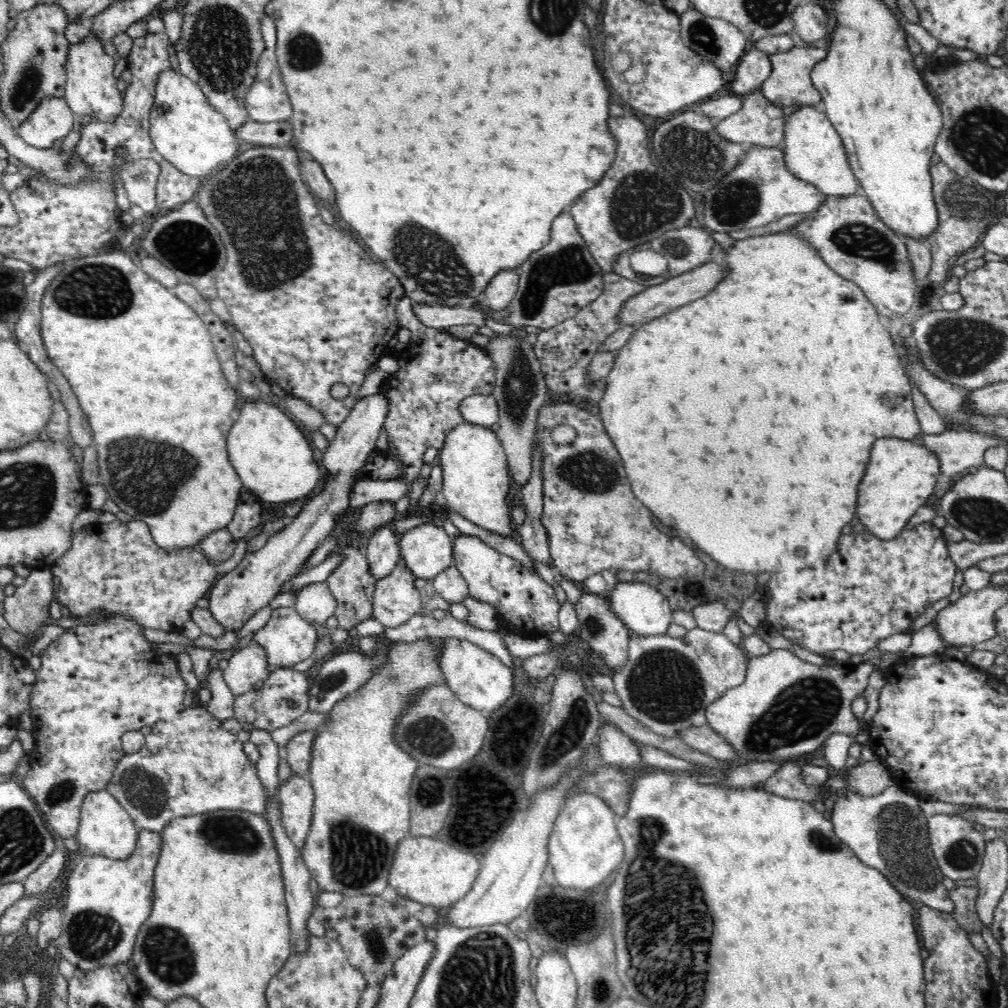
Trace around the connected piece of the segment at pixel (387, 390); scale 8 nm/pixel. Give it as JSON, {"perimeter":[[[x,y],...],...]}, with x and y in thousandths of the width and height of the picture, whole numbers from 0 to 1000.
{"perimeter":[[[401,294],[393,302],[396,322],[409,330],[409,339],[399,344],[393,352],[397,368],[386,373],[375,391],[386,397],[385,411],[381,415],[385,447],[400,460],[400,470],[394,476],[409,479],[416,472],[425,444],[437,446],[442,431],[460,416],[455,408],[457,400],[471,392],[489,392],[492,384],[490,359],[482,349],[455,337],[442,327],[431,326],[421,321],[409,309],[409,297]]]}

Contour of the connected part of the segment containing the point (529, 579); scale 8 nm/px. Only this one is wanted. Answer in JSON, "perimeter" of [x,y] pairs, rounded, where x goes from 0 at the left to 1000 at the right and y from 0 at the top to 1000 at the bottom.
{"perimeter":[[[458,530],[450,534],[449,555],[449,561],[464,578],[467,593],[487,599],[494,605],[494,623],[513,629],[555,624],[554,605],[557,599],[552,593],[551,582],[544,580],[532,566],[494,548],[474,533]]]}

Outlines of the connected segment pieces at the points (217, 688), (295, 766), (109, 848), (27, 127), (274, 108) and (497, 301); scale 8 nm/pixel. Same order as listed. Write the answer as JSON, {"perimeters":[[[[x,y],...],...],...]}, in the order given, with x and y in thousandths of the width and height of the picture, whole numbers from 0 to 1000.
{"perimeters":[[[[216,662],[208,666],[205,682],[209,687],[209,694],[205,699],[200,699],[202,703],[220,715],[232,712],[233,688],[226,682],[220,665]]],[[[314,724],[301,725],[292,729],[283,740],[284,756],[288,758],[291,768],[306,771],[309,744]]],[[[106,784],[87,786],[80,803],[80,817],[75,832],[81,845],[104,849],[111,853],[125,853],[136,841],[138,822],[131,812]]],[[[46,95],[16,132],[35,147],[58,146],[63,137],[73,129],[73,114],[65,99]]],[[[263,12],[262,16],[260,16],[260,22],[258,22],[258,31],[260,31],[260,36],[262,36],[264,50],[260,52],[258,60],[254,62],[256,73],[254,73],[252,83],[244,91],[244,109],[247,116],[254,121],[264,123],[264,121],[287,120],[291,115],[290,102],[283,88],[278,66],[276,66],[276,62],[274,62],[274,26],[272,26],[271,17],[266,17]]],[[[496,268],[488,276],[488,280],[486,280],[486,284],[480,292],[483,304],[488,308],[502,308],[502,306],[505,306],[508,296],[510,296],[512,288],[514,288],[513,269]]]]}

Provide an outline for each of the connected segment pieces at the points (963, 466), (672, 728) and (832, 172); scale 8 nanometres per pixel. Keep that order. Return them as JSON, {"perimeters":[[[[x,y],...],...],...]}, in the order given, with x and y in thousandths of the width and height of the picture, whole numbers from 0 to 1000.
{"perimeters":[[[[943,424],[935,431],[913,431],[909,437],[931,452],[935,470],[946,474],[975,464],[978,446],[997,440],[997,437],[989,433],[949,424]]],[[[690,621],[683,625],[680,632],[673,634],[662,629],[653,631],[625,631],[623,657],[607,667],[610,687],[618,696],[618,703],[627,712],[642,720],[648,726],[662,731],[673,731],[685,720],[700,718],[697,704],[712,694],[720,685],[734,681],[740,675],[741,647],[735,640],[729,640],[717,627],[702,627]]],[[[796,104],[778,124],[776,150],[786,175],[803,181],[817,194],[845,194],[853,189],[851,179],[840,160],[840,153],[830,129],[812,105]]]]}

